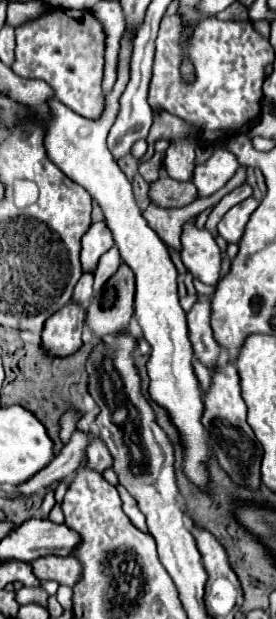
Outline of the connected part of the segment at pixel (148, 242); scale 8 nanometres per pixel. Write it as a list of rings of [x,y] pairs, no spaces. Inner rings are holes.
[[[130,28],[125,30],[120,42],[120,53],[118,61],[118,72],[116,86],[108,94],[108,106],[102,114],[102,120],[86,120],[72,112],[68,106],[64,106],[60,100],[52,98],[48,102],[50,116],[46,118],[44,132],[44,148],[48,158],[60,166],[60,170],[78,182],[82,188],[90,192],[90,196],[98,202],[106,216],[106,224],[112,232],[114,244],[120,250],[122,260],[134,270],[136,274],[136,320],[144,332],[144,338],[152,346],[152,352],[148,356],[146,368],[150,376],[148,394],[150,400],[162,406],[174,428],[180,436],[182,446],[182,472],[184,476],[204,494],[210,494],[210,446],[204,438],[204,426],[200,422],[204,412],[200,382],[194,372],[194,350],[188,338],[188,324],[186,324],[186,312],[180,306],[178,296],[178,270],[174,262],[170,260],[168,246],[160,240],[160,236],[148,226],[146,218],[142,216],[142,210],[136,204],[132,184],[128,182],[126,174],[118,168],[114,158],[110,156],[110,150],[106,146],[106,136],[110,126],[114,124],[114,116],[118,114],[118,100],[126,88],[130,77],[130,58],[132,55],[132,40],[135,33]]]

